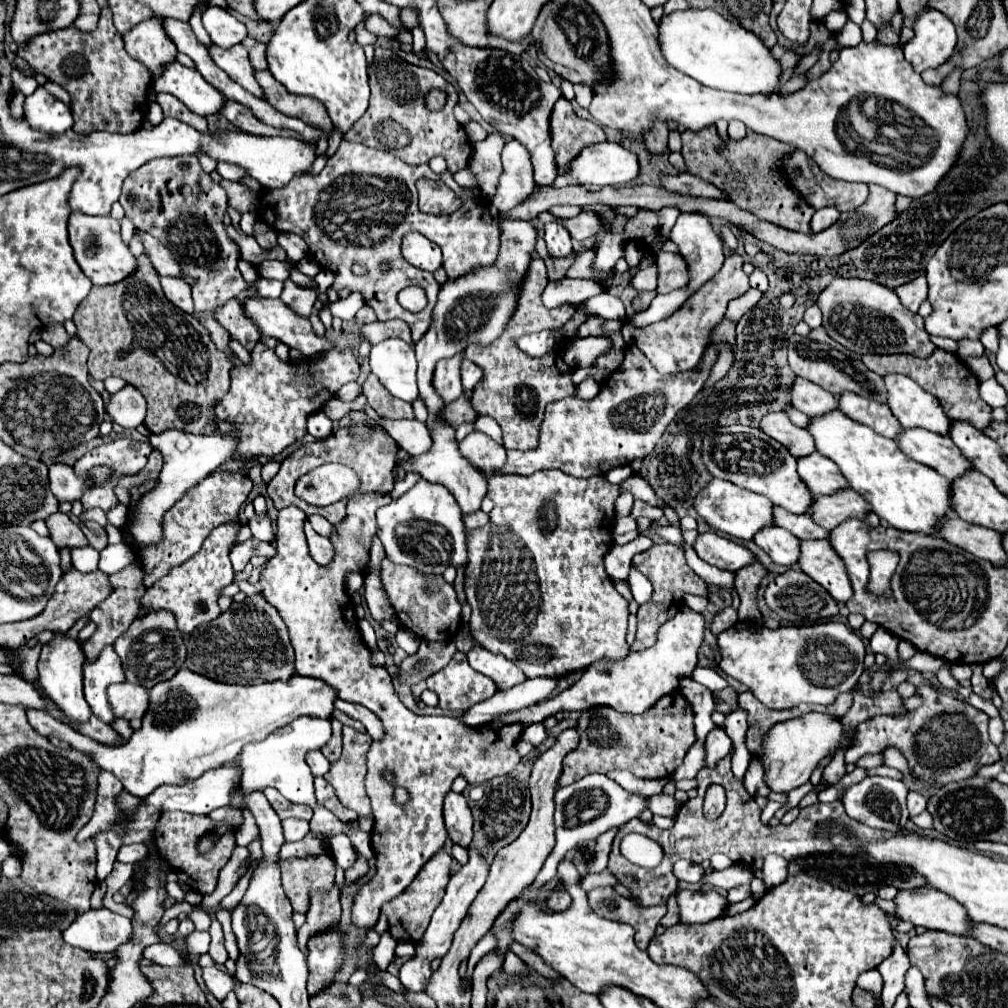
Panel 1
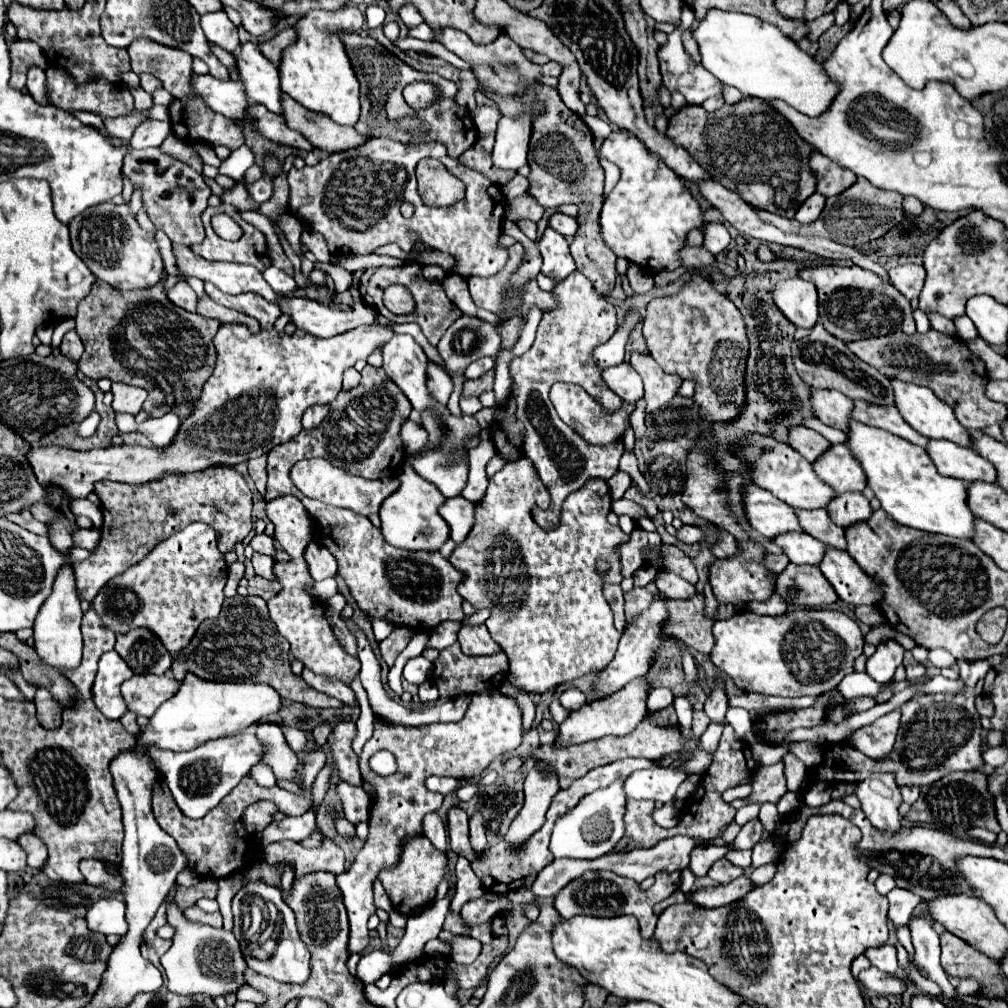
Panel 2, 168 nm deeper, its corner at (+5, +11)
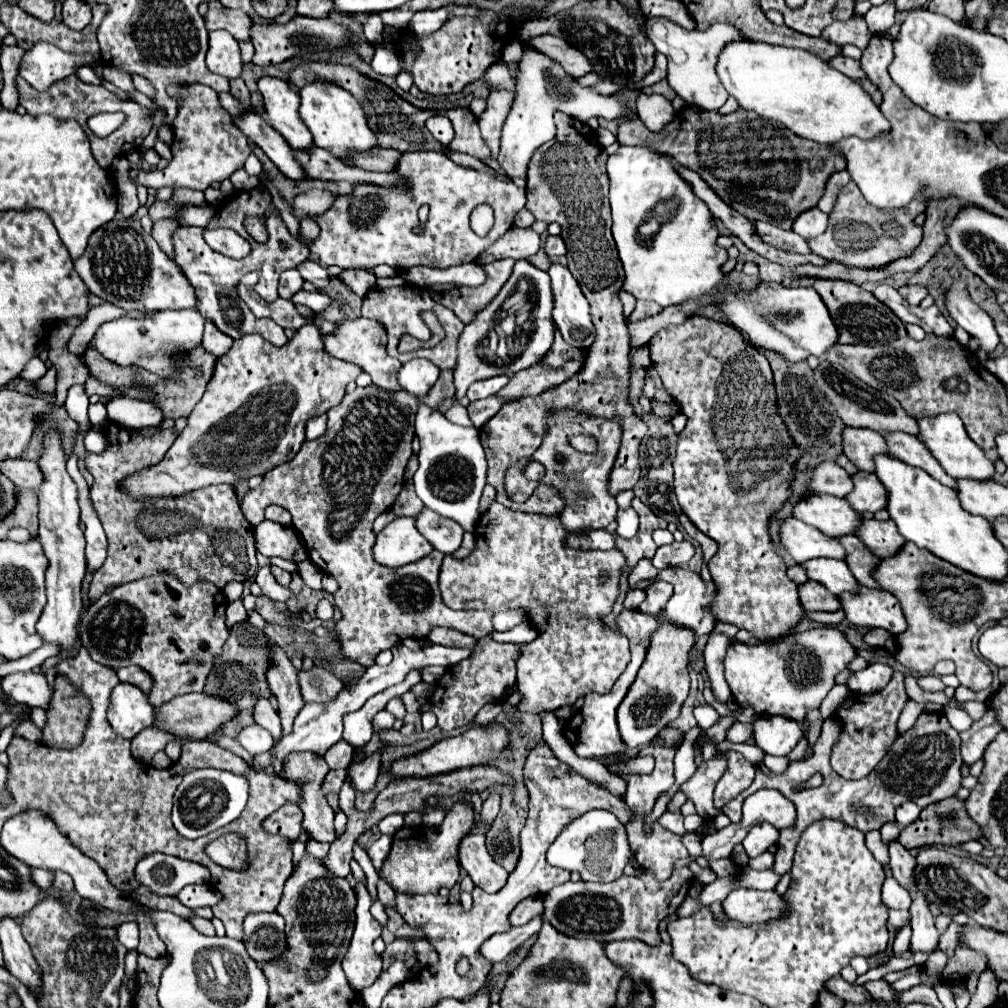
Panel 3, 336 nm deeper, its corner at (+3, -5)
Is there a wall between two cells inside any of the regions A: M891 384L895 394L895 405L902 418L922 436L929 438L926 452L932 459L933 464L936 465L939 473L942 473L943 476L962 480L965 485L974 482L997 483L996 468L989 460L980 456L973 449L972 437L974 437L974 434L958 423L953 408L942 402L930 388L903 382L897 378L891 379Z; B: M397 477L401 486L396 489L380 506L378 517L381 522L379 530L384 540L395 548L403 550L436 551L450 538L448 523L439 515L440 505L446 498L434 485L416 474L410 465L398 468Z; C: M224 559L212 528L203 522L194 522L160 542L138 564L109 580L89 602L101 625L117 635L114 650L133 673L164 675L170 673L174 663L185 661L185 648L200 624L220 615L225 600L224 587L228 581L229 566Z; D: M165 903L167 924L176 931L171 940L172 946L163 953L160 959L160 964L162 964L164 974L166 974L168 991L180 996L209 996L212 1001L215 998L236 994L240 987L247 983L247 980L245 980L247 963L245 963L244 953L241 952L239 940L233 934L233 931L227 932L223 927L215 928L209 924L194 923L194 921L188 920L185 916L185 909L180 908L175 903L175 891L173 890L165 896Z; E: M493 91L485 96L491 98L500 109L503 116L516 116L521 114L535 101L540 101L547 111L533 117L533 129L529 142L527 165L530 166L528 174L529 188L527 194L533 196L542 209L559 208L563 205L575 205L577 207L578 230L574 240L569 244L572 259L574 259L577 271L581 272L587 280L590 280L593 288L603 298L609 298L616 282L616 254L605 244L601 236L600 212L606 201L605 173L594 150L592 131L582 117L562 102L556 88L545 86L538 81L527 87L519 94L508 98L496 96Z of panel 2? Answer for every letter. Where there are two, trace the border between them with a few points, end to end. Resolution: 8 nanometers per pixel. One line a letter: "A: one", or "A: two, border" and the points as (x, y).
A: two, border (929, 440), (948, 439), (958, 445), (972, 448)
B: one
C: two, border (116, 634), (126, 633), (134, 627), (145, 627), (159, 640), (175, 662)
D: one
E: one

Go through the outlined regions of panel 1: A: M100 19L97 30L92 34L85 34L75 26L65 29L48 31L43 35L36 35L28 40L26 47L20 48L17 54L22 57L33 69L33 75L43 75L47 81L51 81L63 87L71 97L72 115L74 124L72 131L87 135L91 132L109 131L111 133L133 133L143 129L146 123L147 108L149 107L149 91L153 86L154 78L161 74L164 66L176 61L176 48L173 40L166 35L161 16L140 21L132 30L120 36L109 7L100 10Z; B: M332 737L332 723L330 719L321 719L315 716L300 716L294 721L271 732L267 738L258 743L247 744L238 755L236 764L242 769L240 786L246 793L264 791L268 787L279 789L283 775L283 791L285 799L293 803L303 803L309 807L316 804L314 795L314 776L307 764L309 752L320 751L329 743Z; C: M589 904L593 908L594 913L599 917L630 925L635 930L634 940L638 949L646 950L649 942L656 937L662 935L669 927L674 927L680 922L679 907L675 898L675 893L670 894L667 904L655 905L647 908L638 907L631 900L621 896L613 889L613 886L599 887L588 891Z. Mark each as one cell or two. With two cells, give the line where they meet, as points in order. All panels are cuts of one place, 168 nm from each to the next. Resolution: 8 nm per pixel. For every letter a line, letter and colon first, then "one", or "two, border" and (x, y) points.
A: two, border (123, 36), (124, 50), (133, 59), (144, 65), (153, 78)
B: one
C: two, border (666, 904), (665, 914), (655, 927), (656, 934)

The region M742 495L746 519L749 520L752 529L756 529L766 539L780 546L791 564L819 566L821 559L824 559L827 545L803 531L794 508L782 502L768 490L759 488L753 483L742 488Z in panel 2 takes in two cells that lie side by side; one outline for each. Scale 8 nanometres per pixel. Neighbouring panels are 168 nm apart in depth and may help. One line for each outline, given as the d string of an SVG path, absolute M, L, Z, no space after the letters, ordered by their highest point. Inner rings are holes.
M755 484L742 488L745 515L752 529L768 540L789 532L803 532L794 508Z
M806 531L789 532L771 541L776 546L780 546L791 564L819 566L827 551L827 545L824 542L820 542Z

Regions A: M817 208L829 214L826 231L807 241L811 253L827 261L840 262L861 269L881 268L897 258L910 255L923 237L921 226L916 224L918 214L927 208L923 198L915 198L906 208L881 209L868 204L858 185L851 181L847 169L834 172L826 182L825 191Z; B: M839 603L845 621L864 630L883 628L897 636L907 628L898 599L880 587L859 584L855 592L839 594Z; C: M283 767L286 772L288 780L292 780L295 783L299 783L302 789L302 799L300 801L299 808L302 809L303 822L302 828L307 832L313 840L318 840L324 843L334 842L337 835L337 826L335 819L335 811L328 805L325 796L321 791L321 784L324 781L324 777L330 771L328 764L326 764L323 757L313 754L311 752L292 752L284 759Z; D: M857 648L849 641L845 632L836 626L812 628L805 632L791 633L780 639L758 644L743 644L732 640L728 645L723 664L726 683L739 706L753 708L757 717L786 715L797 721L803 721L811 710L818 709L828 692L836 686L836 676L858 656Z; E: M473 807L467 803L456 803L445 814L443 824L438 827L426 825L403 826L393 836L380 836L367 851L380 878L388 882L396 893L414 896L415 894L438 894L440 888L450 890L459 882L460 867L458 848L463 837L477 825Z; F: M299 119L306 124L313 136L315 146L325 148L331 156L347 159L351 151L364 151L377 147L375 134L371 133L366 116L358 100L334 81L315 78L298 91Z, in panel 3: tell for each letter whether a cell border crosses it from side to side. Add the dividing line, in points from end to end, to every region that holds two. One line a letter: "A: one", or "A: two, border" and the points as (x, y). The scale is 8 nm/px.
A: two, border (850, 180), (838, 193), (829, 215)
B: one
C: one
D: one
E: two, border (393, 836), (389, 852), (383, 859), (378, 871)
F: one

